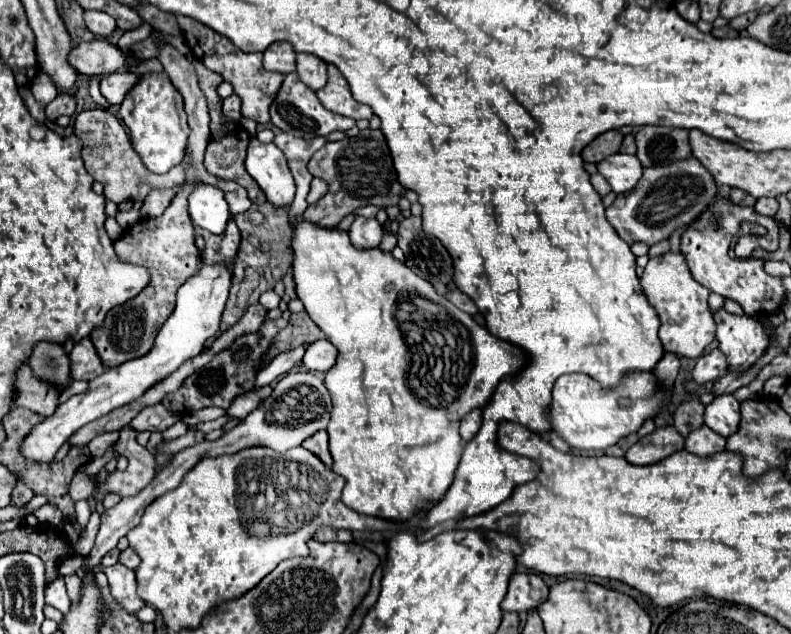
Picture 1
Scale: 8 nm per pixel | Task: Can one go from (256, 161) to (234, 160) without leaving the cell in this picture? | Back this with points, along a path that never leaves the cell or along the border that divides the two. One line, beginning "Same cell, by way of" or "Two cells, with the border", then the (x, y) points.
Two cells, with the border (251, 136), (251, 141), (247, 150), (245, 166), (248, 170), (248, 173), (254, 178), (254, 181), (260, 186), (260, 189), (266, 196), (267, 202)

